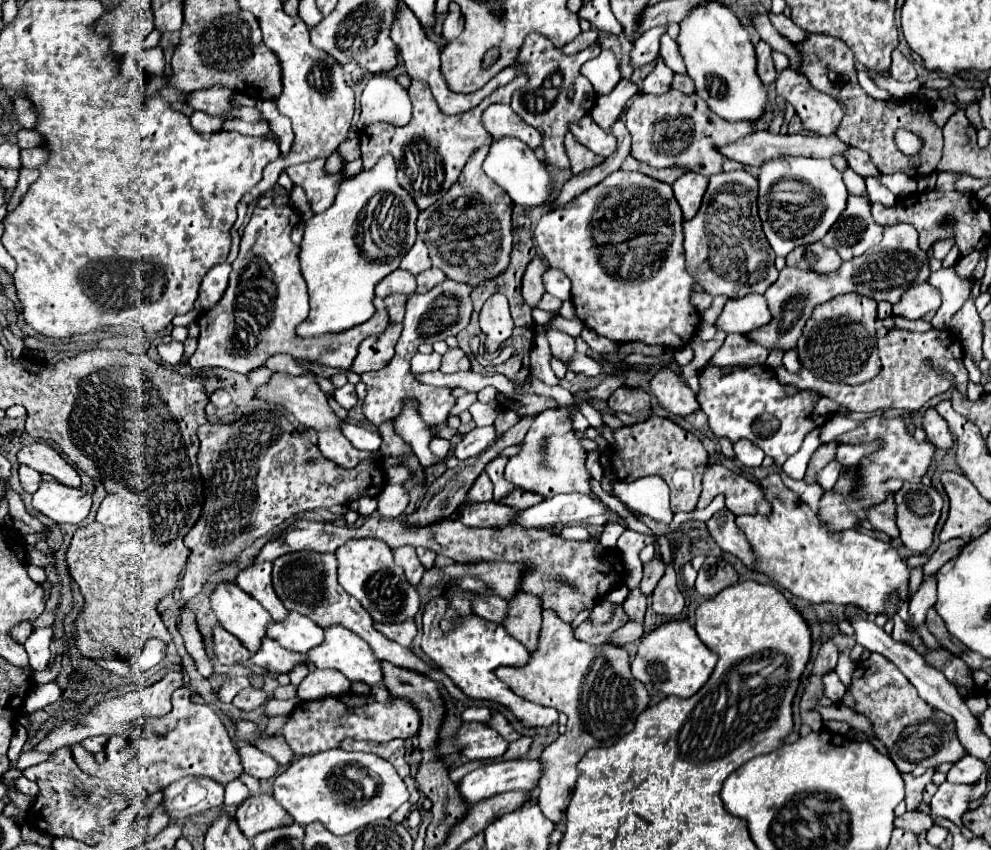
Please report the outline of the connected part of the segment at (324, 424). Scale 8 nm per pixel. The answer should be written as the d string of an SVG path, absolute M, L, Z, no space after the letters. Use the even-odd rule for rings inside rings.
M275 372L273 378L269 380L269 384L263 386L263 388L259 388L259 398L267 400L267 402L273 402L273 404L281 404L301 424L305 424L307 428L313 428L317 432L323 432L323 430L341 430L341 422L343 420L335 416L335 412L327 404L327 394L319 388L319 384L315 382L315 378L289 376L289 374Z

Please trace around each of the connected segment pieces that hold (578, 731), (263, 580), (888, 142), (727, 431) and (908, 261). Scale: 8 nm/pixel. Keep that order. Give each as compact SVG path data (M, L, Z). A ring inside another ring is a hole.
M551 610L543 612L539 648L531 654L529 664L523 668L497 668L495 674L517 696L539 706L551 706L565 712L569 718L565 736L557 738L557 742L547 746L539 756L543 762L543 776L539 778L539 808L551 822L559 822L575 788L573 780L577 776L577 762L597 744L607 748L623 734L631 732L637 716L649 706L649 692L631 676L627 650L619 646L597 650L597 646L579 642L573 636L571 624L559 620Z
M271 562L253 564L251 568L243 570L237 576L237 586L241 590L245 590L249 596L253 596L273 616L273 620L279 622L279 620L285 620L289 610L275 596L275 590L273 590L273 584L271 584L271 570L273 570Z
M809 34L807 42L797 44L797 46L803 52L803 74L807 76L807 80L819 92L833 96L845 112L845 118L837 130L837 136L843 142L847 142L849 146L855 146L859 150L865 150L883 174L903 172L911 178L919 178L919 176L927 176L927 174L935 172L935 164L941 160L943 136L941 136L941 128L931 120L931 110L923 100L911 98L911 100L899 104L899 108L889 108L883 100L875 100L875 98L867 96L857 82L857 72L853 66L851 50L845 46L845 42L841 42L833 36ZM897 128L915 132L921 138L923 148L919 150L917 156L907 156L895 146L893 132L897 132Z
M709 362L699 374L699 384L701 388L697 398L703 412L709 416L711 432L717 438L729 438L733 444L739 438L751 440L773 458L777 468L781 468L783 462L801 448L805 436L815 428L821 428L829 416L839 412L849 414L849 408L835 404L819 392L799 392L795 396L787 396L783 386L777 382L775 370L769 366L737 366L731 368L731 372L725 372Z
M897 224L897 226L885 226L883 240L869 250L869 254L857 256L849 262L843 262L835 272L831 274L817 274L811 270L799 270L799 268L783 268L779 272L779 280L765 292L769 310L773 314L773 320L757 328L749 334L749 338L769 350L791 350L795 348L801 330L805 322L811 318L811 312L815 306L839 296L839 294L861 294L877 302L889 302L897 304L901 294L917 284L927 282L929 278L929 254L923 252L917 246L917 232L911 224Z

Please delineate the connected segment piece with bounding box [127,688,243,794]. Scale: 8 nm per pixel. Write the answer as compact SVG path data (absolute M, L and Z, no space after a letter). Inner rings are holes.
M179 688L173 692L173 710L163 718L151 718L137 740L127 742L135 758L129 768L137 772L141 786L153 794L165 790L181 776L209 776L221 784L229 784L243 772L241 760L227 734L221 718L209 704L191 702L191 692Z

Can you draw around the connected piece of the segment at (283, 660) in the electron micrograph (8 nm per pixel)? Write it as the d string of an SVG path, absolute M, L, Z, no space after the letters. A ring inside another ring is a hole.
M265 638L259 652L255 652L251 656L251 662L257 666L267 668L273 674L287 674L291 672L295 666L299 664L307 664L307 656L299 654L299 652L291 652L285 650L279 642Z

